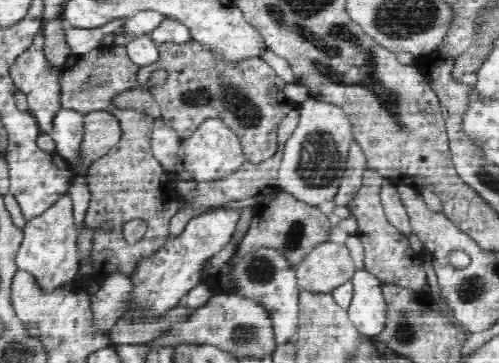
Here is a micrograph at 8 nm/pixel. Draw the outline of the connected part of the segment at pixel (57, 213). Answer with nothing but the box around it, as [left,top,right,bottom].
[17,193,80,292]

